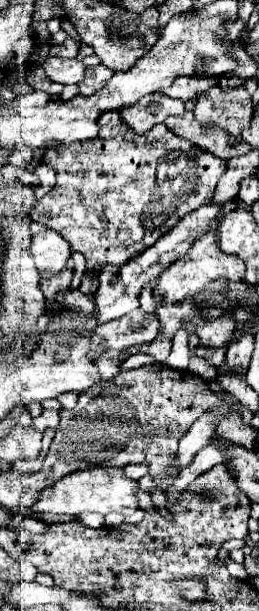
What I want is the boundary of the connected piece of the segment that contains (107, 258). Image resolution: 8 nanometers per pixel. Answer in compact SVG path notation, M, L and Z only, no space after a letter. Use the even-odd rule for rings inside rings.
M106 112L98 122L100 132L90 142L58 146L44 152L44 162L58 172L58 182L54 190L40 198L40 202L30 212L34 222L60 232L70 242L72 250L80 252L86 258L86 272L90 276L96 268L104 268L106 264L126 264L128 260L150 248L184 214L200 208L202 204L210 204L216 184L226 172L224 160L208 152L200 152L200 148L196 146L188 150L188 142L180 140L170 132L166 136L164 132L158 132L166 130L164 124L158 124L160 128L152 128L152 132L138 136L124 122L114 124L112 112Z

